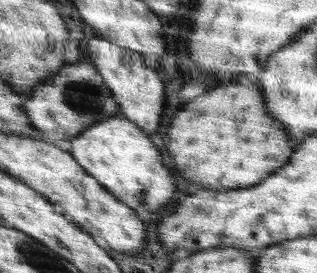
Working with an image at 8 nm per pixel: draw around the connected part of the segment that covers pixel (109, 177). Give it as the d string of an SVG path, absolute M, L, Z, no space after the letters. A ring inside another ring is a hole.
M121 115L94 123L70 141L70 154L76 162L89 175L100 180L121 203L134 208L144 220L167 205L175 193L175 175L167 169L159 149L147 139L137 124Z

